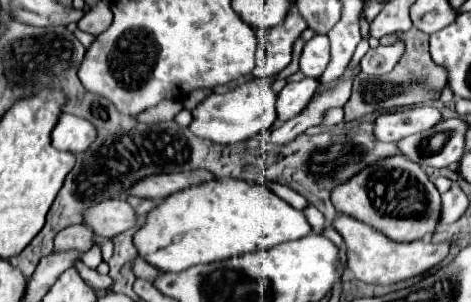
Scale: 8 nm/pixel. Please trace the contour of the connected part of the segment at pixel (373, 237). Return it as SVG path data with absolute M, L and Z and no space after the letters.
M337 213L333 219L331 227L341 233L345 245L347 245L347 269L363 283L375 283L375 285L389 285L397 283L415 275L425 273L439 261L443 261L449 253L451 241L443 243L423 243L423 241L413 241L413 243L395 243L389 237L385 237L381 231L369 227L363 221L351 219L349 215Z

